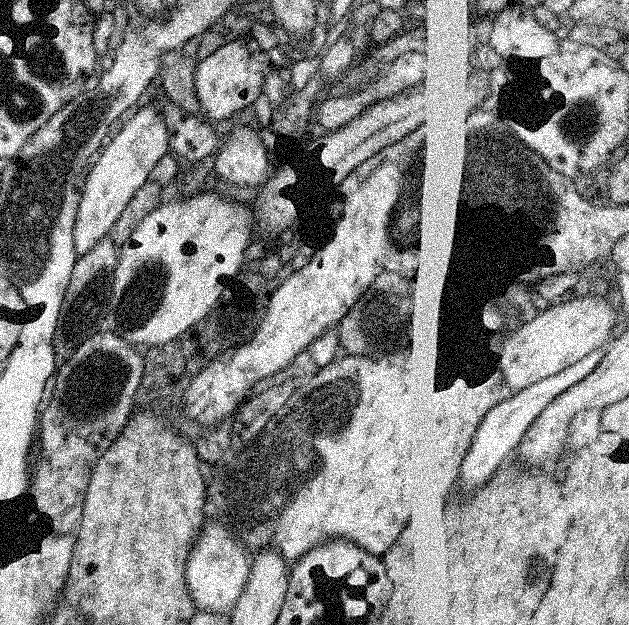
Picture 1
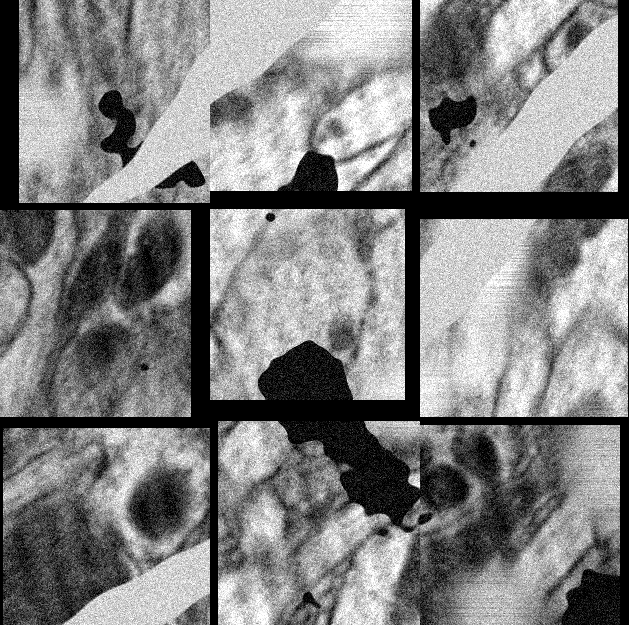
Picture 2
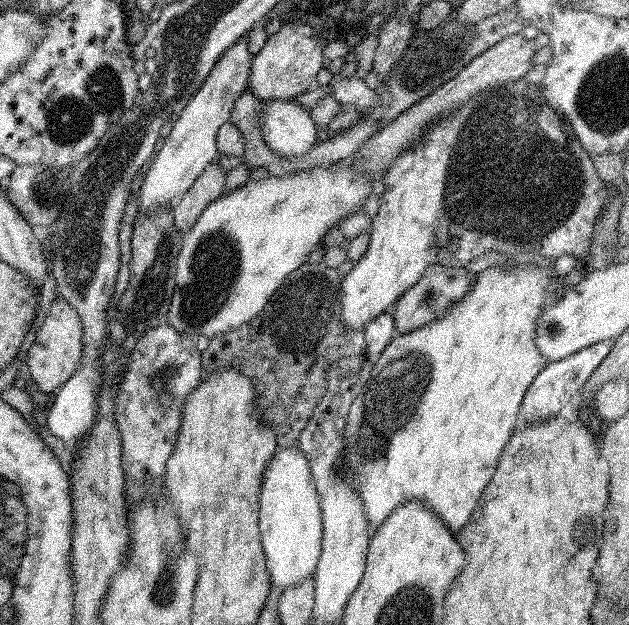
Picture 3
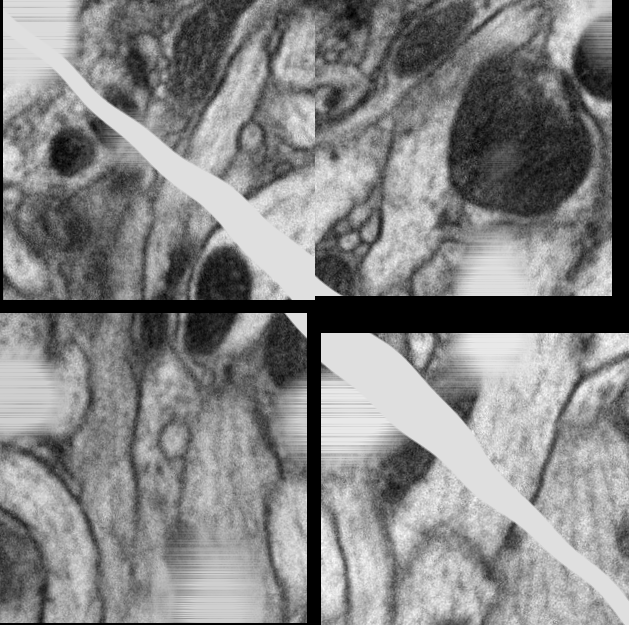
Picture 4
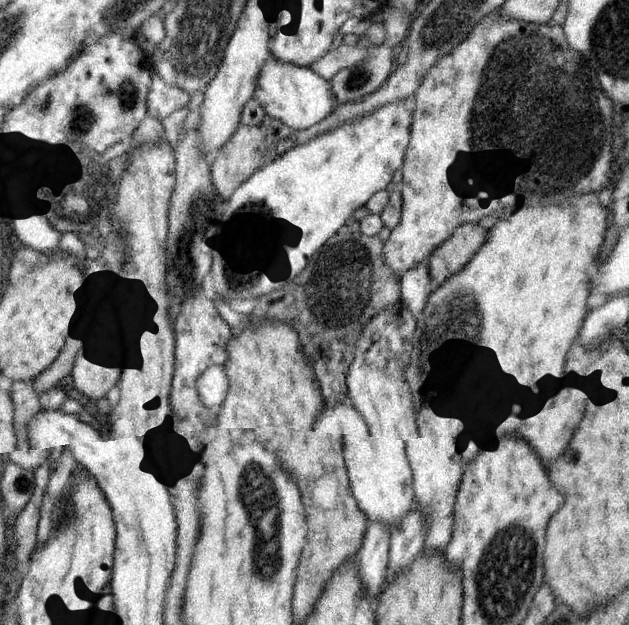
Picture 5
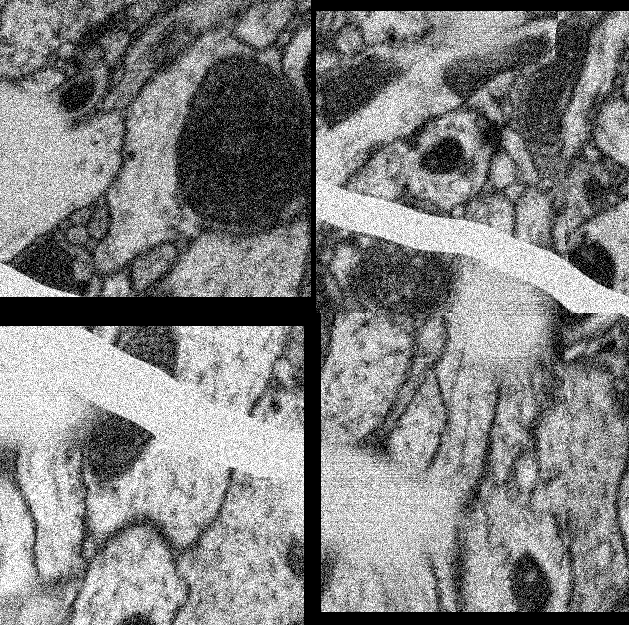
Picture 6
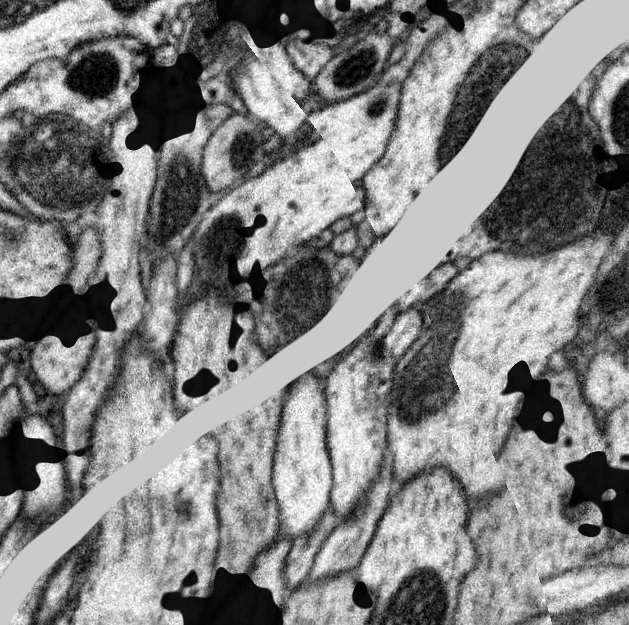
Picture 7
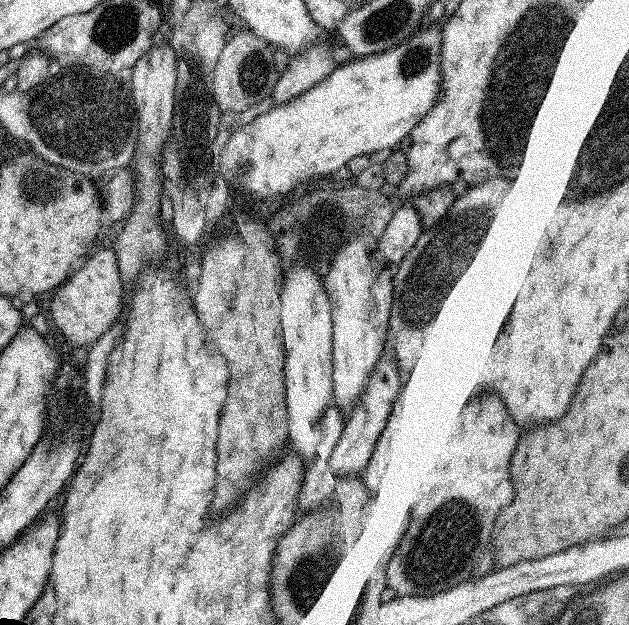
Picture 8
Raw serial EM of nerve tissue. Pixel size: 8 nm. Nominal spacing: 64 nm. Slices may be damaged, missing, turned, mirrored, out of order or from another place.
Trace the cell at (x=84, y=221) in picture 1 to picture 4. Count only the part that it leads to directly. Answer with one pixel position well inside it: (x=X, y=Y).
(x=215, y=142)

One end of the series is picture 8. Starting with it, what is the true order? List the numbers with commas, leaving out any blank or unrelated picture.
8, 7, 6, 5, 4, 3, 2, 1

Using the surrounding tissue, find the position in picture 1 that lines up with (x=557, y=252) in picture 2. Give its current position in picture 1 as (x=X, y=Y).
(x=297, y=455)

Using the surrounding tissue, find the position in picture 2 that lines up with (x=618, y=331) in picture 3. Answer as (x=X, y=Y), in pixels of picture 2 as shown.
(x=397, y=134)

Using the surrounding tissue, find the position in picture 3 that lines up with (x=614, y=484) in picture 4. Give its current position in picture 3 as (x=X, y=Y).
(x=572, y=470)

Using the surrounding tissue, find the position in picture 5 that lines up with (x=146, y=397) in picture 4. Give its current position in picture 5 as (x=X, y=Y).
(x=181, y=347)

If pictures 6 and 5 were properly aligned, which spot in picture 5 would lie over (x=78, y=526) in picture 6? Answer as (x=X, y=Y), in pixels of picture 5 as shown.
(x=414, y=431)

